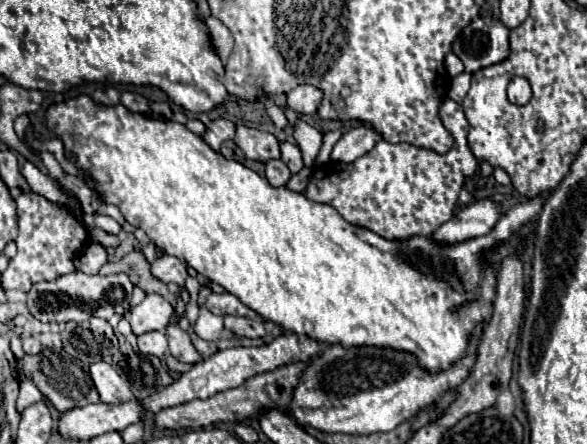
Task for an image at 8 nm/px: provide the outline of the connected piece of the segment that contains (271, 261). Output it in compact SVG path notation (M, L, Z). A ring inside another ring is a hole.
M77 95L77 97L69 97L63 99L61 103L49 105L45 111L45 125L47 129L61 139L65 153L75 155L75 167L81 169L83 173L79 175L85 181L93 181L93 189L105 197L105 203L113 203L119 207L119 211L123 213L125 221L131 223L133 227L141 227L147 237L159 247L163 249L163 253L173 255L183 259L187 265L191 265L197 273L201 273L203 277L219 283L221 287L225 287L225 291L229 291L231 295L235 295L241 303L245 303L247 307L251 307L255 313L259 313L263 319L273 321L277 325L281 325L287 331L293 333L303 333L309 335L321 343L341 343L343 347L351 347L351 345L375 345L375 347L391 347L391 349L401 349L401 351L409 351L413 355L417 355L419 363L423 369L435 373L435 371L445 371L453 361L465 357L467 351L467 343L469 343L469 335L473 331L473 325L477 325L479 321L487 323L491 317L491 309L493 309L493 299L495 299L495 271L483 263L483 253L491 247L495 247L501 241L507 241L511 237L511 233L519 231L519 227L525 221L531 221L533 217L537 217L541 213L541 207L547 199L545 195L537 195L525 203L519 203L515 207L511 207L493 227L493 231L485 237L477 237L477 239L469 239L457 245L439 245L435 243L431 237L411 237L405 241L389 241L379 237L377 233L363 229L363 227L353 227L351 223L347 223L333 207L323 205L323 203L315 203L309 201L303 193L295 193L287 187L273 187L269 185L269 181L261 175L257 175L255 171L247 169L245 165L237 163L237 161L229 161L225 159L221 153L213 151L199 135L191 133L185 125L175 123L175 121L167 121L167 119L155 119L149 117L145 113L131 113L129 109L125 109L121 103L115 107L105 107L95 103L89 95Z

